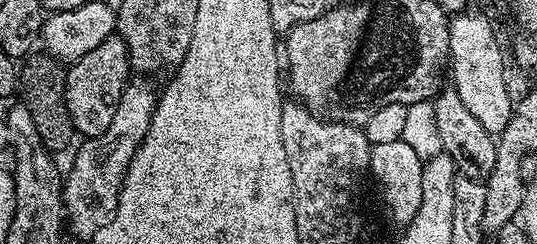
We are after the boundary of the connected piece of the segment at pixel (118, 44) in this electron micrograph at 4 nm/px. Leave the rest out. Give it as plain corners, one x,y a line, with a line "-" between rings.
116,33
91,49
91,53
83,53
83,57
68,64
65,73
65,104
73,122
73,130
78,136
90,139
99,137
99,133
107,130
107,125
111,125
115,118
115,109
119,109
119,97
123,97
123,89
130,78
127,45

